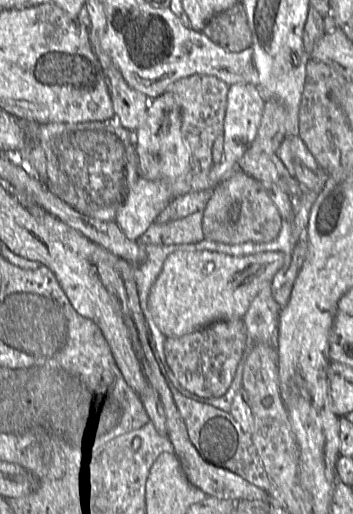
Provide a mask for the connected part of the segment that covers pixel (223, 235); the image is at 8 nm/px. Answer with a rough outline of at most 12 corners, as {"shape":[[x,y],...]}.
{"shape":[[241,170],[212,189],[204,237],[270,242],[285,222]]}

